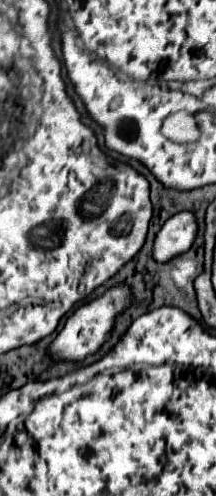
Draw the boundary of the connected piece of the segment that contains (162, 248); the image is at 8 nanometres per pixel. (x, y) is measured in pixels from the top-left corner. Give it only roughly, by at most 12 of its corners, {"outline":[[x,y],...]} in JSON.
{"outline":[[193,213],[167,219],[153,243],[153,259],[169,263],[189,251],[197,235]]}

